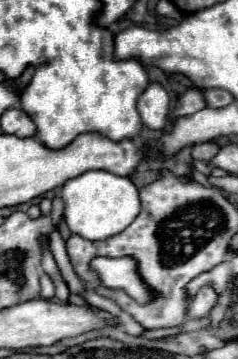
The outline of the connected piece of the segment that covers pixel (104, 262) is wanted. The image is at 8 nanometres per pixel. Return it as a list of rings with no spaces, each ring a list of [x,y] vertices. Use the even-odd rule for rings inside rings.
[[[94,257],[90,269],[98,275],[98,281],[106,289],[124,291],[136,303],[146,305],[156,297],[156,291],[150,289],[138,273],[138,261],[134,257]]]

